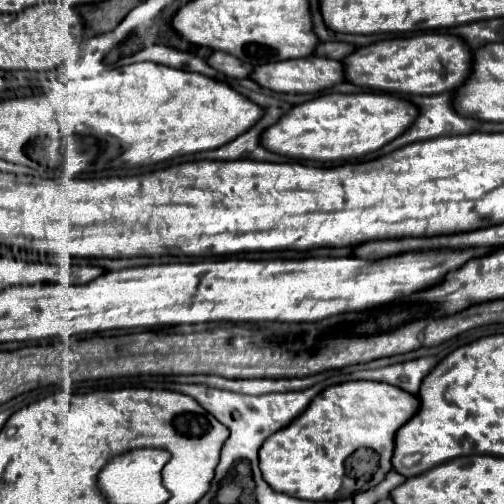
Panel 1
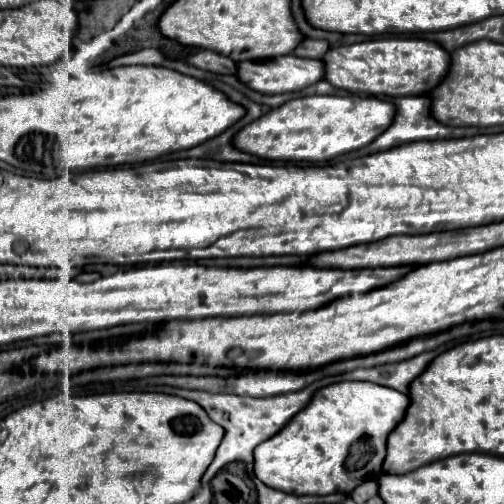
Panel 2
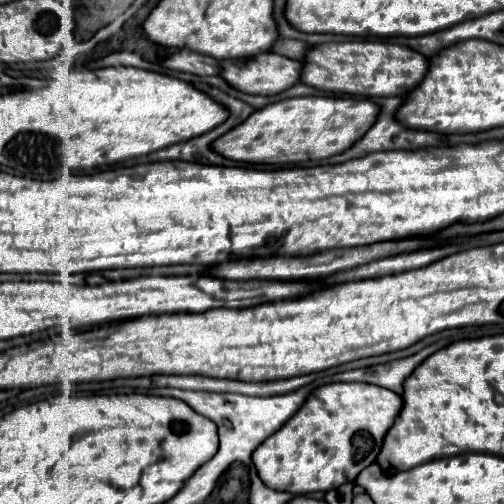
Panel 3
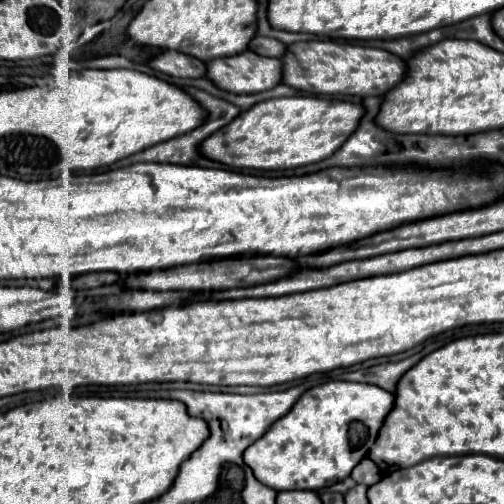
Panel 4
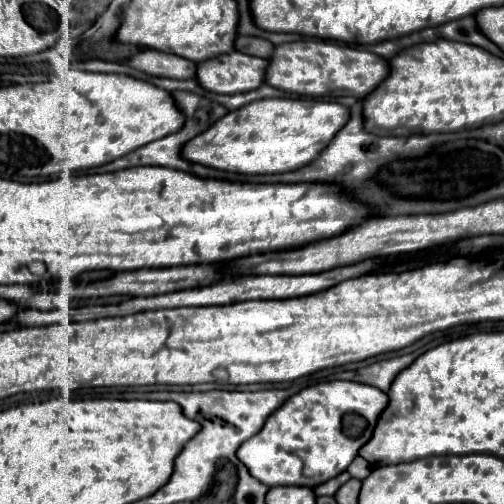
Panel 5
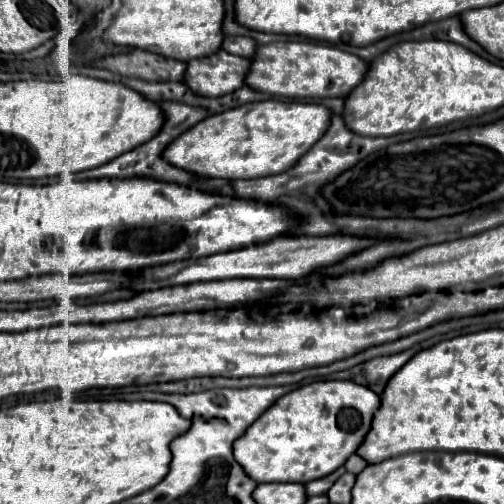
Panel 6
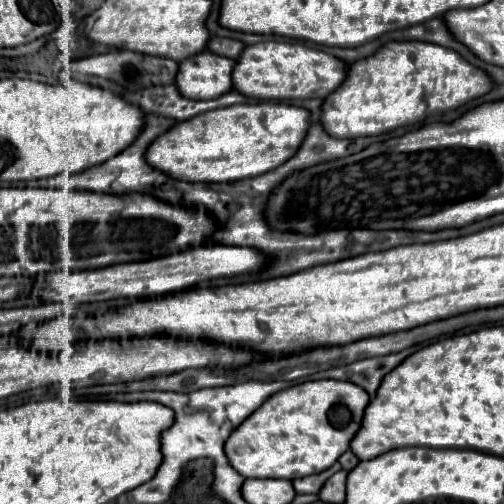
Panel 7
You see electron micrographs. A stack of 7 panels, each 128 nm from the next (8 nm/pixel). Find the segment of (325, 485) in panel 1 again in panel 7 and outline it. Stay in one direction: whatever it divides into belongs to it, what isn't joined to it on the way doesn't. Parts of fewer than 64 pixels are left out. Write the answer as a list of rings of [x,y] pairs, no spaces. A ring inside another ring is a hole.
[[[314,380],[286,388],[270,396],[252,416],[248,416],[236,432],[226,440],[226,456],[236,472],[244,478],[284,478],[296,480],[310,474],[328,470],[348,448],[352,438],[362,426],[364,410],[370,404],[368,392],[352,382],[340,380]]]

